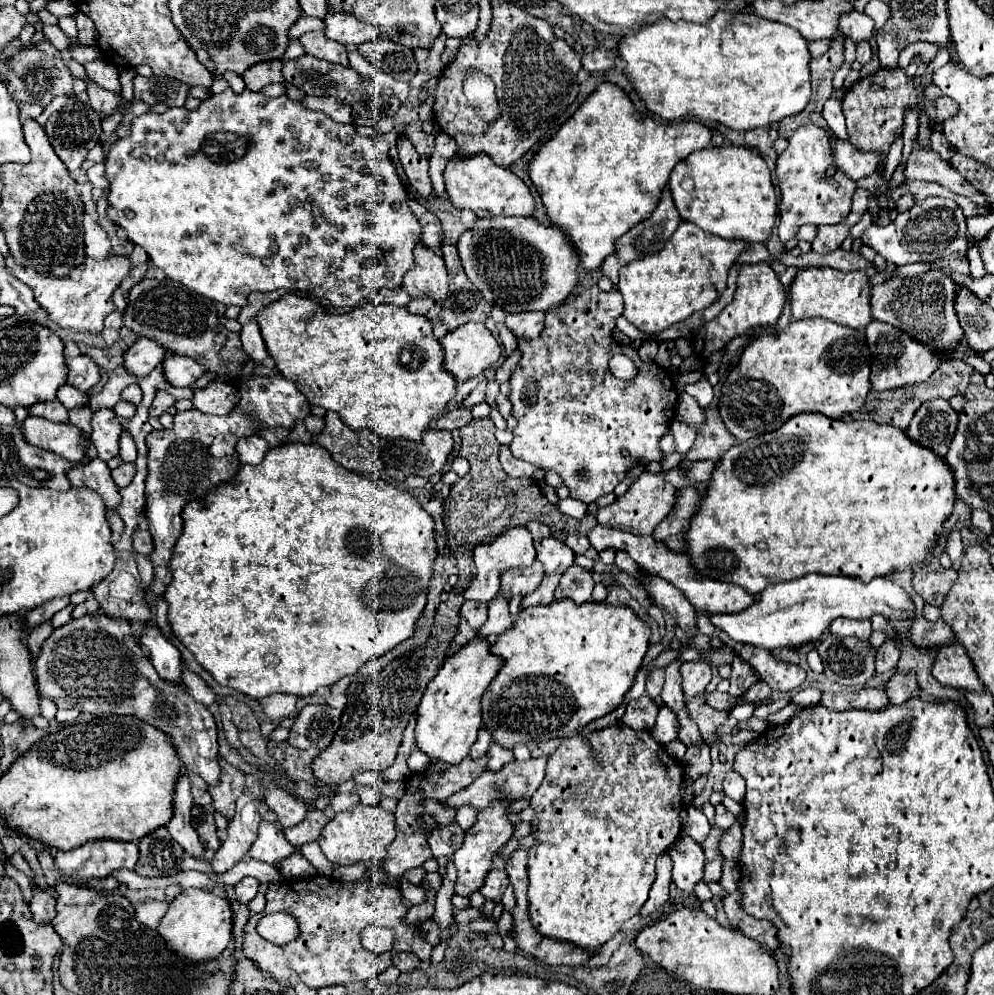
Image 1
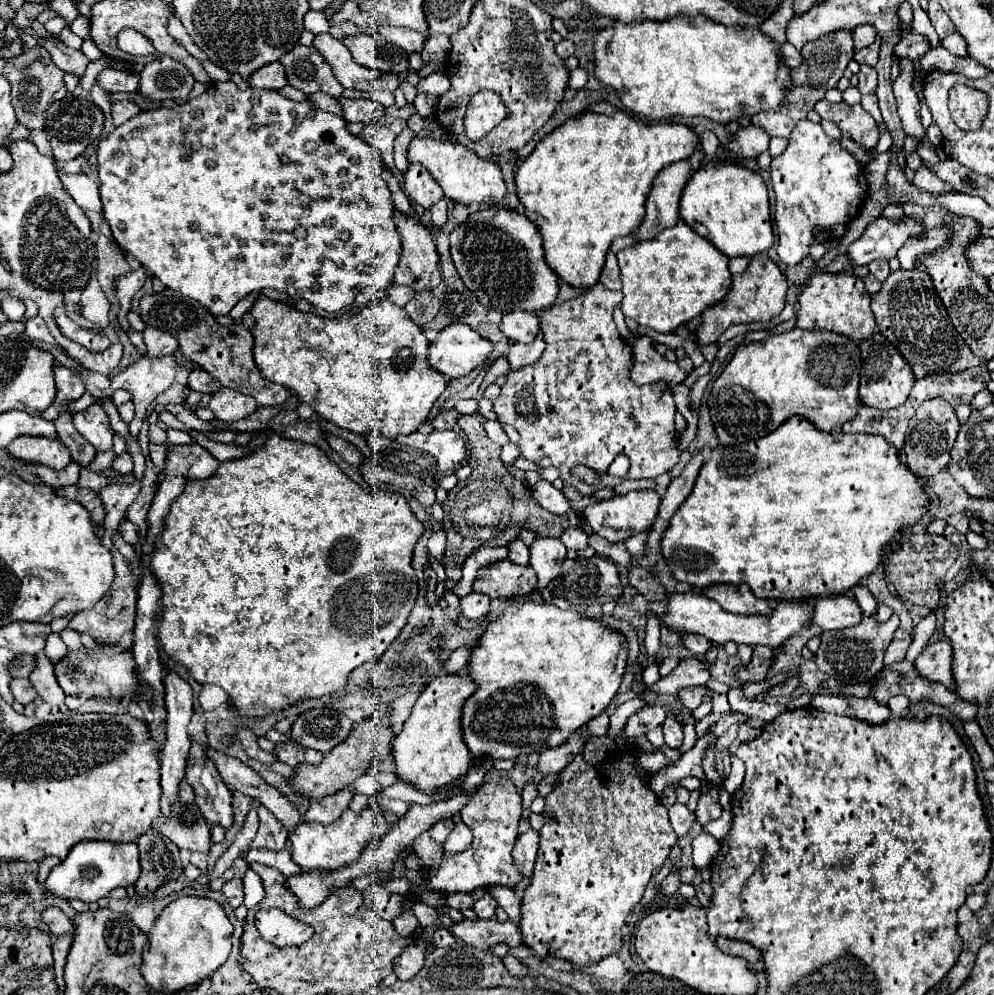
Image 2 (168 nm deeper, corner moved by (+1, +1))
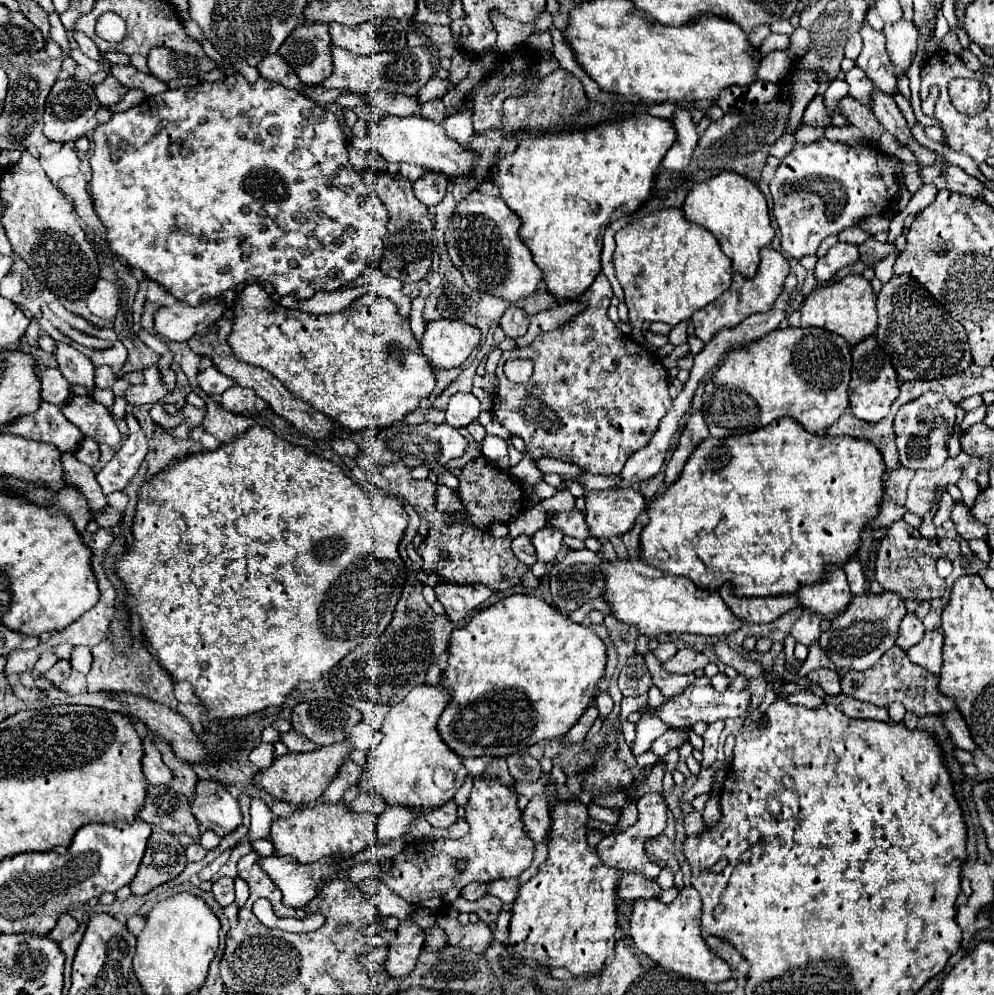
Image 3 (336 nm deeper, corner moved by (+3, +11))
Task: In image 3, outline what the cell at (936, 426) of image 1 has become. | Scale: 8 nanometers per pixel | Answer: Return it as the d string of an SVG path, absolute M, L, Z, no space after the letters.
M926 392L920 398L904 404L894 418L896 446L900 462L912 470L934 470L940 468L948 458L948 440L956 420L956 406L938 392Z

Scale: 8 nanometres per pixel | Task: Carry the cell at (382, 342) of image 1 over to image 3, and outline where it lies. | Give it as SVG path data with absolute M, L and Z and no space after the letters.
M248 284L232 306L234 326L228 336L228 344L234 356L246 364L260 366L276 376L294 396L306 400L318 412L326 414L340 426L356 432L362 428L382 428L400 422L408 412L418 408L420 398L428 396L434 386L434 368L458 368L480 340L480 330L460 320L436 320L426 324L426 332L420 350L414 342L410 322L398 316L394 302L368 292L356 298L346 310L334 314L308 314L296 308L284 308L270 300L260 284Z

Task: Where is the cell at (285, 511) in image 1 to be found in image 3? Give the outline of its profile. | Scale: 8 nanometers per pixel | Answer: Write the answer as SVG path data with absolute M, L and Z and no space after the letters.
M252 426L240 438L222 444L212 452L188 454L174 460L160 470L158 476L142 484L132 524L132 542L122 556L114 558L114 572L126 588L122 602L126 604L128 614L132 614L132 610L138 614L140 634L152 646L158 664L162 664L176 682L188 680L192 684L194 694L200 698L210 718L248 716L268 706L280 706L298 682L320 680L324 672L334 668L364 638L380 636L386 630L394 604L402 594L402 584L406 582L406 566L398 554L406 524L408 514L396 496L364 490L344 476L334 462L318 458L302 446L292 446L268 428Z

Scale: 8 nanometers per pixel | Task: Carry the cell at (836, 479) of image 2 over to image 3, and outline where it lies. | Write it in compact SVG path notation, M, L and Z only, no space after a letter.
M776 420L774 424L768 424L766 428L754 430L750 434L742 436L730 436L730 438L706 438L688 458L684 470L680 472L678 480L670 484L662 494L658 494L654 500L650 500L646 514L648 524L644 526L640 534L640 558L644 564L660 568L662 572L670 572L674 576L686 576L702 590L714 592L724 584L732 586L732 594L740 598L750 596L780 596L780 594L794 594L804 584L818 582L826 566L836 564L844 566L850 558L854 558L854 552L860 546L860 532L868 520L872 520L878 512L878 504L882 500L882 476L884 476L884 464L882 456L878 456L878 450L870 442L854 440L850 436L810 436L808 432L802 432L794 420Z

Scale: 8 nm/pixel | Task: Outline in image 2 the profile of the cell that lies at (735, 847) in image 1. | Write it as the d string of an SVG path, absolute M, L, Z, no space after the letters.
M722 788L722 808L724 808L724 812L722 812L722 816L718 818L718 820L714 820L714 822L710 822L710 824L706 824L704 826L704 830L708 832L708 834L712 834L718 842L722 842L726 836L728 836L728 832L732 830L732 812L730 812L730 794L726 794L726 790Z

